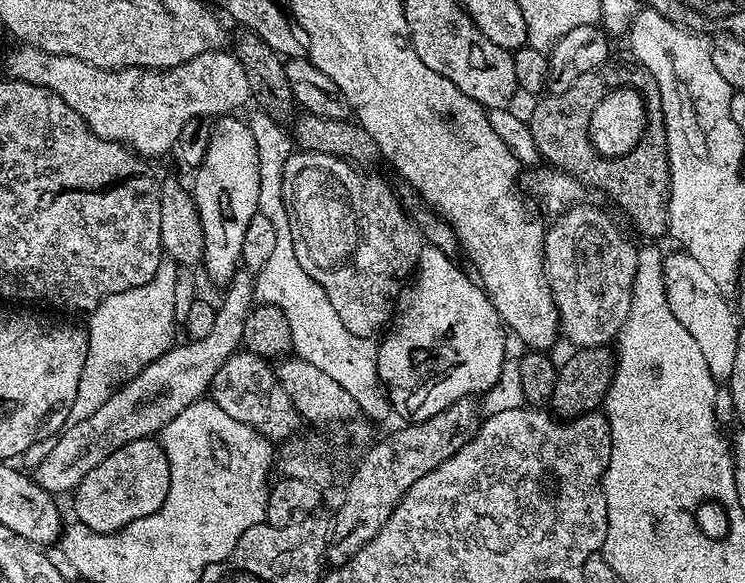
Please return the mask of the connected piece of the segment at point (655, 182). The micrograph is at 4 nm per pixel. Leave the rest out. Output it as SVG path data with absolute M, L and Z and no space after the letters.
M596 72L582 74L562 94L548 94L538 99L538 110L528 123L536 143L536 151L544 156L553 169L575 176L585 189L609 196L644 236L664 236L668 231L668 150L663 143L647 145L650 162L644 162L643 147L627 152L624 156L599 156L588 137L592 111L602 95L599 75Z

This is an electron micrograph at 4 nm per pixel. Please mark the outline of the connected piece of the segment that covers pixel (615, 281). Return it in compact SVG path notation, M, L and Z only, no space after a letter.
M588 203L560 213L544 234L544 269L560 315L560 331L573 349L603 348L619 337L630 314L636 277L637 245L624 240L615 222Z

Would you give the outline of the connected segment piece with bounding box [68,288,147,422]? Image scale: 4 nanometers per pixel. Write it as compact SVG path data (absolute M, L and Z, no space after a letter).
M131 288L110 294L92 309L87 320L88 353L86 366L82 366L82 378L78 378L78 394L68 415L72 422L90 418L98 406L108 401L113 386L131 380L147 365L144 361L144 290Z

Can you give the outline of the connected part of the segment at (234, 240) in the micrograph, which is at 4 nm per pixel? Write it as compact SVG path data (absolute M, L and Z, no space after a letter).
M220 118L212 124L206 158L195 169L196 181L190 184L204 235L202 268L220 286L227 285L241 267L242 238L246 238L250 218L258 215L258 146L254 146L247 123L236 119L240 118Z

